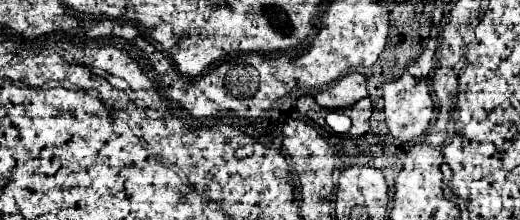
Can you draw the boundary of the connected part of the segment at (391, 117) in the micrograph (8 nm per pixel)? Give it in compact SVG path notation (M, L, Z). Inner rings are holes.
M428 48L416 60L416 64L414 64L412 70L404 70L402 78L398 78L394 82L388 82L382 88L382 92L384 92L386 124L388 124L390 134L396 140L400 140L400 142L410 142L410 140L420 138L428 130L428 124L430 124L430 118L432 118L432 112L434 112L434 102L432 102L432 96L430 96L430 90L428 90L428 82L426 82L426 78L428 78L426 72L430 72L430 66L424 60L424 56L430 56Z

